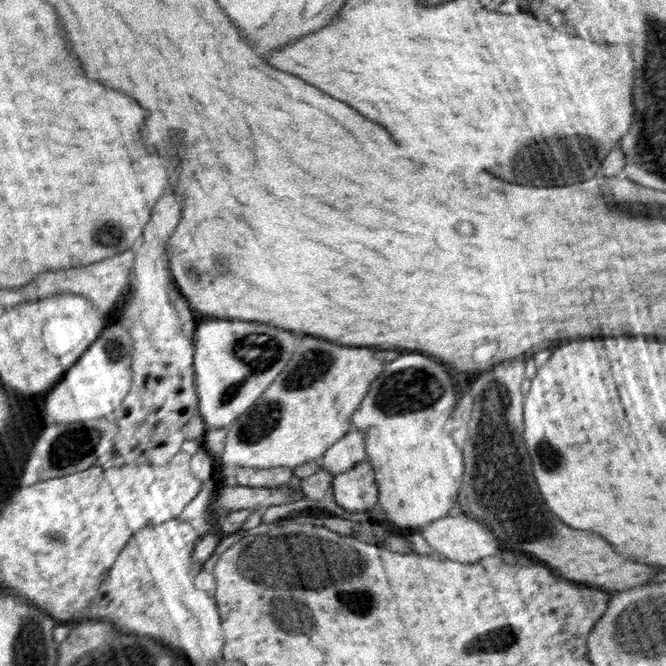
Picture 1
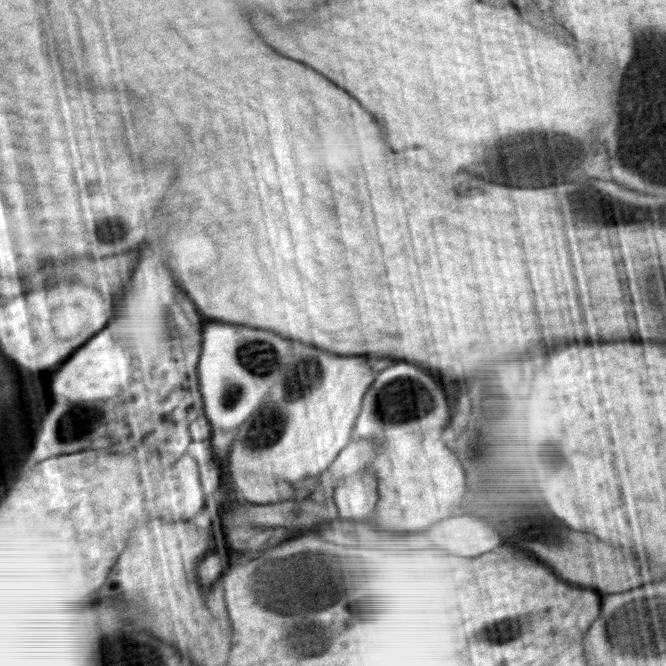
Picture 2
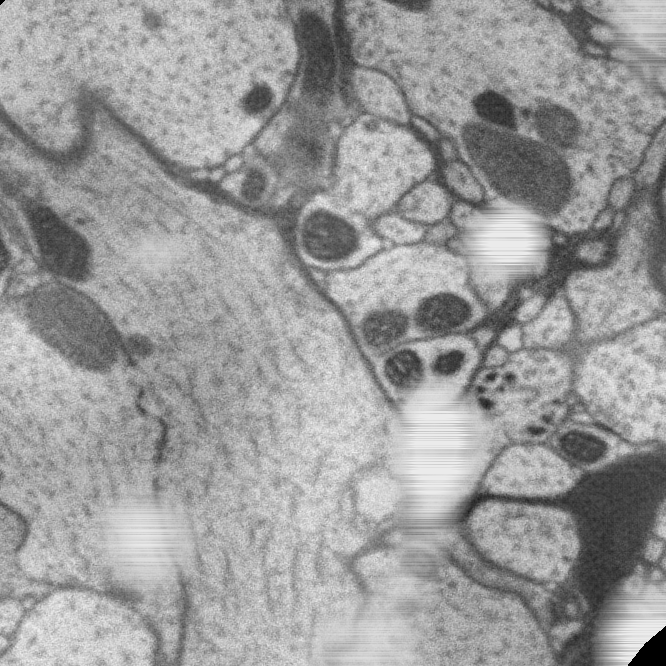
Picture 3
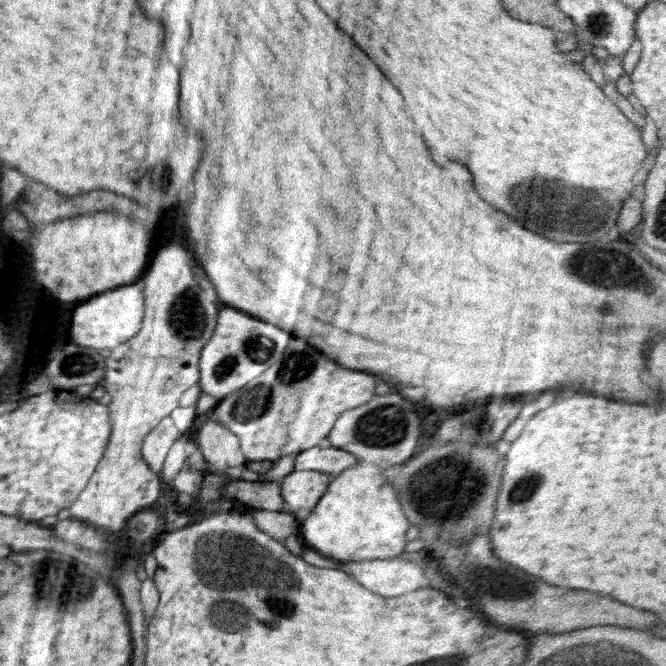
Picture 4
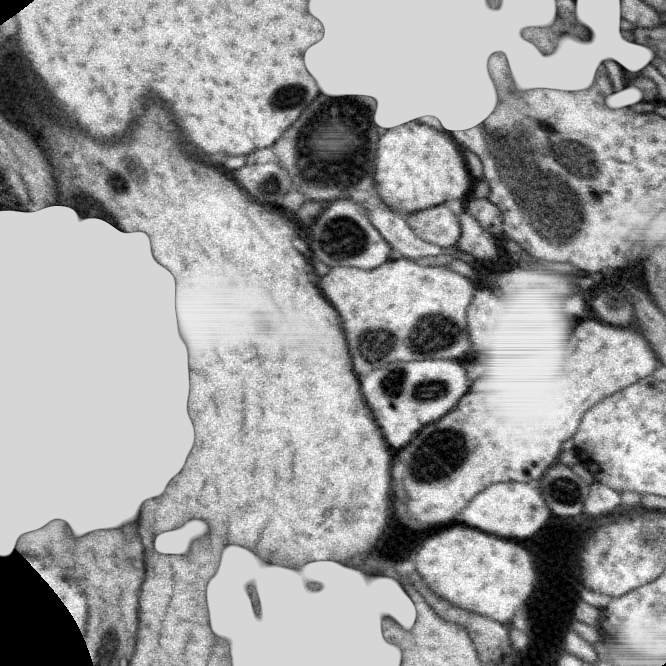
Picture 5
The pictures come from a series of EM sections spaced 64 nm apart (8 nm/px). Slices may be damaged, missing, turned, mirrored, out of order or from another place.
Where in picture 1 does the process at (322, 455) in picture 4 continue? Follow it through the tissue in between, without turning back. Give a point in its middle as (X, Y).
(349, 449)

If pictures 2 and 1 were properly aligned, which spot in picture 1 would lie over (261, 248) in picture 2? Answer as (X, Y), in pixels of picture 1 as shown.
(257, 242)

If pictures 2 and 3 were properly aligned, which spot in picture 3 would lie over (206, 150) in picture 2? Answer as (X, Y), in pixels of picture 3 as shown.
(298, 553)

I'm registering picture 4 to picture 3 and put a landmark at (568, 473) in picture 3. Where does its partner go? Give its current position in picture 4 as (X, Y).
(81, 336)

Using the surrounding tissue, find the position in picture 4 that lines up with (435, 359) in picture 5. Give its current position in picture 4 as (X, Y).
(241, 384)

